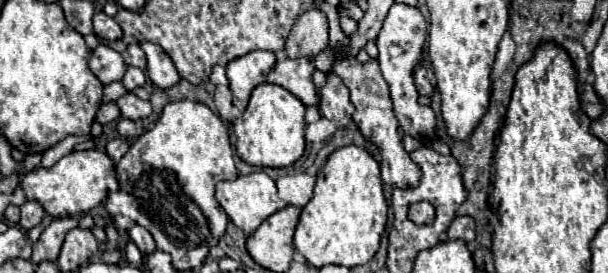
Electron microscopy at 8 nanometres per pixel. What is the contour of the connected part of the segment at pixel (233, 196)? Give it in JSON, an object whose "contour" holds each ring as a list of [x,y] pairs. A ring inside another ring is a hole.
{"contour":[[[262,171],[250,173],[250,175],[240,175],[234,181],[220,181],[216,185],[216,199],[224,207],[224,211],[228,213],[230,221],[236,227],[240,227],[246,235],[250,235],[266,217],[270,217],[272,213],[286,207],[286,203],[278,197],[276,183]]]}

